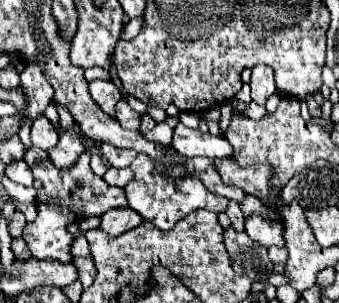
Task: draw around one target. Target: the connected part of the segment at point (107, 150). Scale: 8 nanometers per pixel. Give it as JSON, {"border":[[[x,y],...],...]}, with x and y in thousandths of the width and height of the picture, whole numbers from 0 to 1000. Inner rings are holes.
{"border":[[[304,475],[304,482],[298,482],[298,515],[304,515],[304,528],[310,528],[322,548],[333,548],[333,554],[375,554],[375,548],[398,528],[404,502],[398,502],[398,495],[357,495],[357,488]]]}

